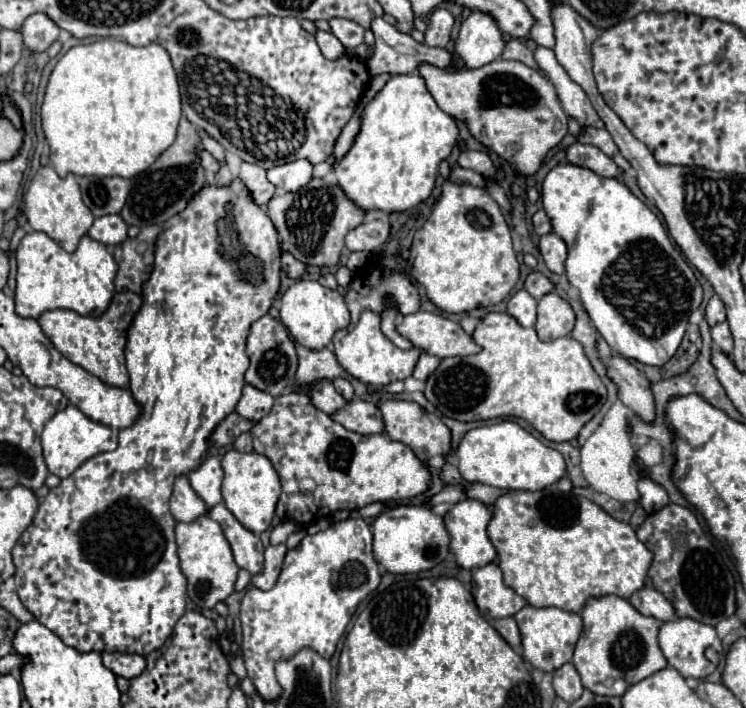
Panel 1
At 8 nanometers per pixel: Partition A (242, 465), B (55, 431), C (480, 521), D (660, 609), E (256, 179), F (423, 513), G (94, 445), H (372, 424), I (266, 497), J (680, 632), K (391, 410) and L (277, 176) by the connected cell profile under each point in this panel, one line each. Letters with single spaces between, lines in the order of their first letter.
A I
B G
C
D
E
F
H
J
K
L

